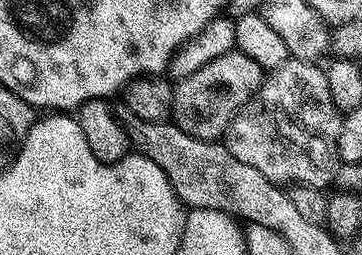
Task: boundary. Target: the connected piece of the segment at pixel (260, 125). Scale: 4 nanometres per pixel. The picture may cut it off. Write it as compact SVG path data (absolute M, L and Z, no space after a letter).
M288 57L284 66L278 66L264 77L254 96L233 116L225 135L225 145L241 164L249 164L276 184L298 184L327 188L335 181L339 167L337 136L341 136L343 114L329 96L326 69L311 60Z

